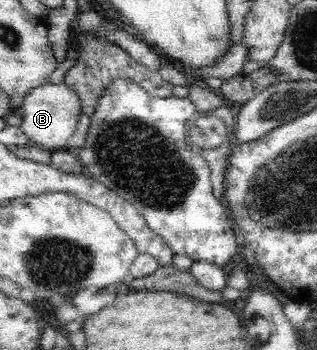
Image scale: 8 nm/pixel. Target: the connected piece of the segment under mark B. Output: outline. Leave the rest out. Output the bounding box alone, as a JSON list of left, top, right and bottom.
[18,81,82,151]

